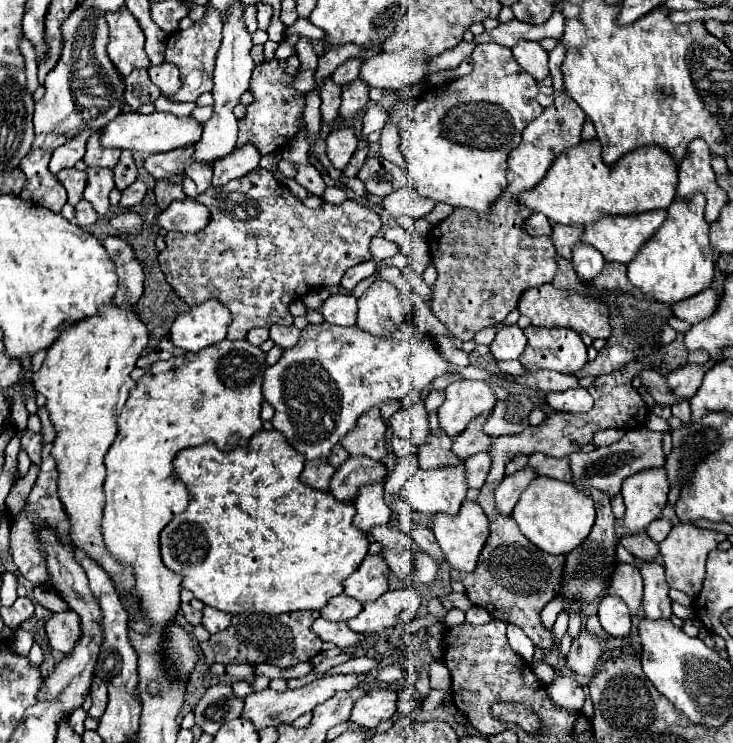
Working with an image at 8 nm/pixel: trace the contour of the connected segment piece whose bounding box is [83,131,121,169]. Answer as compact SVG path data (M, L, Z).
M99 131L91 135L89 143L87 143L87 153L83 157L87 167L105 167L105 169L113 169L119 161L121 149L107 149L99 143Z

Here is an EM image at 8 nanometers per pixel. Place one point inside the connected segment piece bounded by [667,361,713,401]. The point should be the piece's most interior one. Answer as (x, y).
(684, 381)

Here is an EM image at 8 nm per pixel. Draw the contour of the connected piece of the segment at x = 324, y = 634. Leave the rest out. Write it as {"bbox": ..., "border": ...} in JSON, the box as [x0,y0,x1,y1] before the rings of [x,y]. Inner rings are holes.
{"bbox":[311,619,363,649],"border":[[[315,619],[315,625],[311,625],[311,631],[317,633],[323,641],[333,641],[337,647],[347,649],[353,645],[359,645],[363,641],[363,635],[355,635],[347,623],[343,621],[327,621],[327,619]]]}

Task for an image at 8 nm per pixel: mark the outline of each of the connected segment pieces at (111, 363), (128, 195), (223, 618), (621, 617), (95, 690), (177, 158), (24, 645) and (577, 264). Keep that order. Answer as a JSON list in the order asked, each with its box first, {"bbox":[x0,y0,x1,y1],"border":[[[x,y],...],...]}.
[{"bbox":[33,303,147,591],"border":[[[107,303],[95,317],[87,317],[85,321],[77,321],[63,329],[55,345],[49,347],[43,367],[33,375],[35,391],[47,397],[45,407],[57,431],[51,453],[57,459],[59,469],[59,497],[71,519],[71,539],[79,549],[103,565],[111,579],[127,591],[133,587],[131,569],[109,557],[101,537],[105,507],[103,483],[107,477],[103,459],[119,433],[117,417],[135,387],[129,373],[147,347],[147,341],[147,325],[139,321],[135,307],[127,303]]]},{"bbox":[119,179,147,209],"border":[[[137,179],[135,183],[131,183],[131,185],[123,191],[123,197],[121,197],[121,201],[119,201],[119,207],[121,207],[121,209],[137,207],[137,205],[145,199],[145,193],[147,193],[147,185]]]},{"bbox":[203,607,231,633],"border":[[[205,607],[203,609],[203,627],[209,633],[219,633],[219,631],[227,629],[229,621],[231,621],[231,615],[229,613],[223,613],[223,611],[213,609],[213,607]]]},{"bbox":[599,595,631,637],"border":[[[607,595],[599,603],[599,621],[601,627],[611,635],[611,637],[627,637],[631,631],[631,615],[629,609],[619,597]]]},{"bbox":[89,677,107,719],"border":[[[95,677],[91,683],[91,699],[93,699],[93,705],[89,709],[89,717],[99,719],[107,705],[107,685],[99,677]]]},{"bbox":[145,145,197,179],"border":[[[189,145],[187,149],[173,149],[171,153],[157,153],[145,159],[145,169],[155,179],[165,179],[173,175],[183,175],[191,165],[197,165],[193,157],[195,145]]]},{"bbox":[11,629,35,655],"border":[[[19,629],[19,631],[15,633],[15,639],[13,639],[11,647],[13,647],[17,653],[27,655],[27,653],[29,653],[29,649],[31,649],[31,645],[33,645],[33,641],[35,641],[35,637],[33,637],[33,633],[31,633],[31,631]]]},{"bbox":[571,243,605,283],"border":[[[585,243],[575,245],[571,263],[573,263],[575,273],[579,275],[579,279],[585,281],[585,283],[591,283],[605,267],[603,255],[599,255],[593,247],[587,247]]]}]

